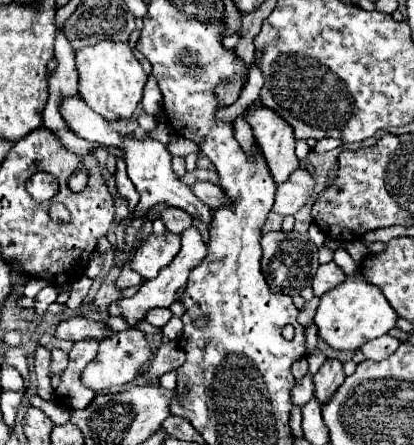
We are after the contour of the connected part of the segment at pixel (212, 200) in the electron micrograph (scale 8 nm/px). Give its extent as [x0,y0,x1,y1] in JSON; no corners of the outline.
[192,181,230,209]

